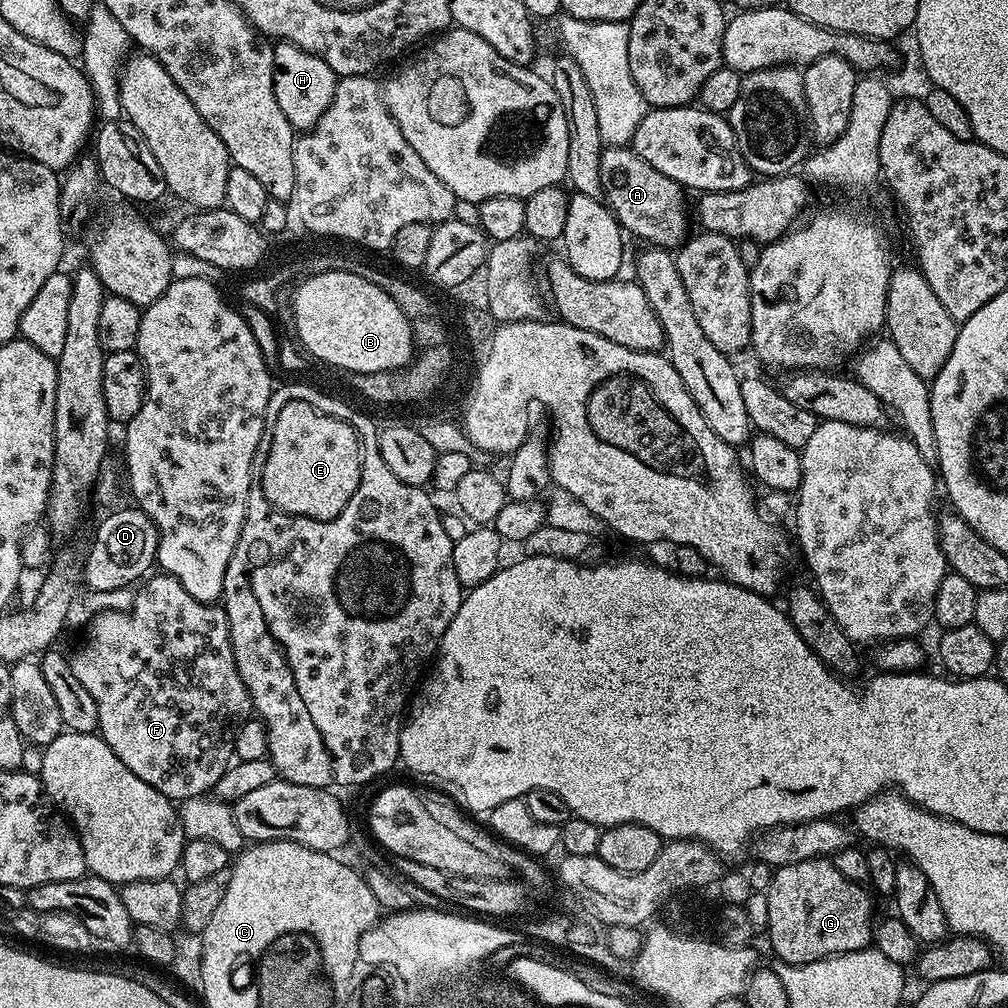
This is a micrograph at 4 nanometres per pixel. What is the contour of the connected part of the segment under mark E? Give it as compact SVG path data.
M286 402L286 406L282 406L282 410L278 410L278 414L271 421L270 439L266 444L266 452L267 448L268 457L264 460L264 473L261 476L259 473L258 483L262 486L262 490L266 494L268 501L279 512L285 512L291 516L305 516L306 518L314 518L315 520L332 520L343 510L346 502L350 502L354 490L358 490L358 486L360 485L360 436L354 430L354 426L350 426L342 418L334 418L330 414L326 414L322 410L310 406L306 402Z

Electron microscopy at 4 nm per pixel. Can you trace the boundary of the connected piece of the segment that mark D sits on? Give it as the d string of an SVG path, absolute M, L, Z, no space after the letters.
M129 506L112 512L96 528L96 537L83 557L82 580L94 592L109 592L135 585L153 571L158 550L156 523L142 509Z

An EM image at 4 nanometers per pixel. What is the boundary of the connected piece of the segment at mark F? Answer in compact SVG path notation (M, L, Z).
M157 573L149 577L137 589L135 602L127 612L104 611L94 616L89 623L90 630L84 645L70 656L71 666L76 678L86 686L87 693L94 698L98 706L98 735L110 746L110 750L120 758L131 772L136 774L142 781L149 783L154 790L158 790L173 802L183 802L211 793L215 789L218 778L233 763L236 736L241 725L246 723L253 715L252 699L242 678L238 674L238 666L232 649L232 639L229 634L229 620L224 608L218 604L206 604L198 602L192 594L189 594L182 584L167 573Z

